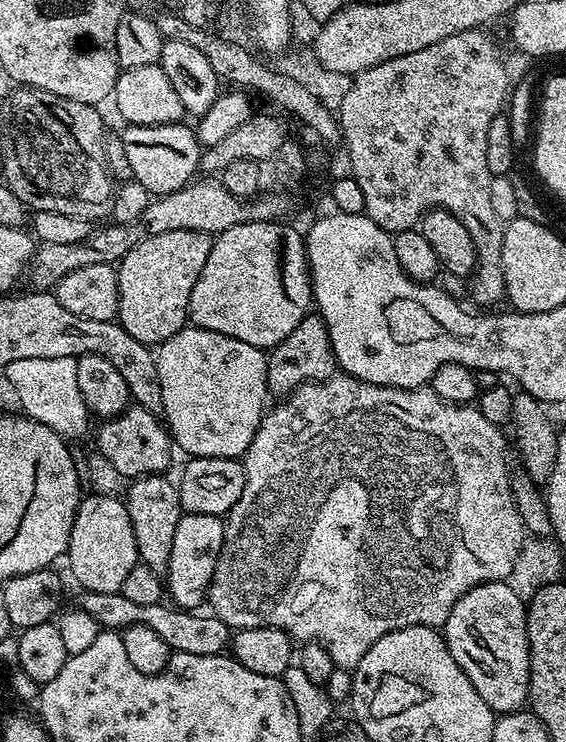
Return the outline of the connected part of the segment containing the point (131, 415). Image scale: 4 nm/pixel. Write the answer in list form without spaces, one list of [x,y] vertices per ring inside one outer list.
[[[130,406],[118,416],[103,421],[100,433],[96,436],[99,455],[108,459],[126,478],[143,478],[167,473],[172,464],[174,441],[161,417],[157,413],[139,406]]]

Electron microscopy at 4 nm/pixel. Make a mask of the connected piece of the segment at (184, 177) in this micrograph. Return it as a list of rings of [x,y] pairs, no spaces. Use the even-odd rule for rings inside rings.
[[[184,122],[154,126],[128,124],[118,132],[118,139],[126,146],[126,158],[130,158],[132,175],[138,183],[146,186],[149,194],[165,196],[177,192],[197,175],[202,145],[197,133],[186,125]]]

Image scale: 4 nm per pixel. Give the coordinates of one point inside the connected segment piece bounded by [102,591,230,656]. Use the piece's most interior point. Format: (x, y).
(183, 631)

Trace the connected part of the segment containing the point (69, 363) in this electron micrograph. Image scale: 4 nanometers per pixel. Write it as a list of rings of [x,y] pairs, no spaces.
[[[77,357],[70,358],[26,358],[6,365],[8,380],[20,399],[20,404],[31,419],[50,426],[59,436],[80,438],[88,428],[90,413],[82,394],[78,390]]]

